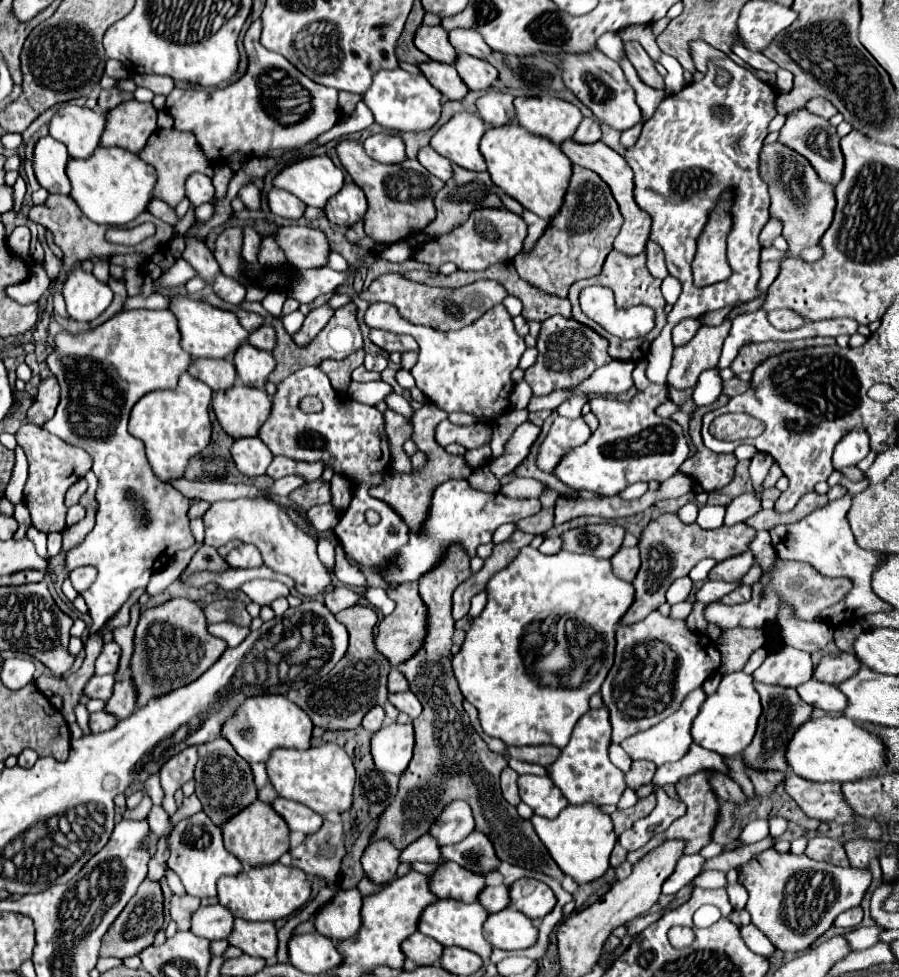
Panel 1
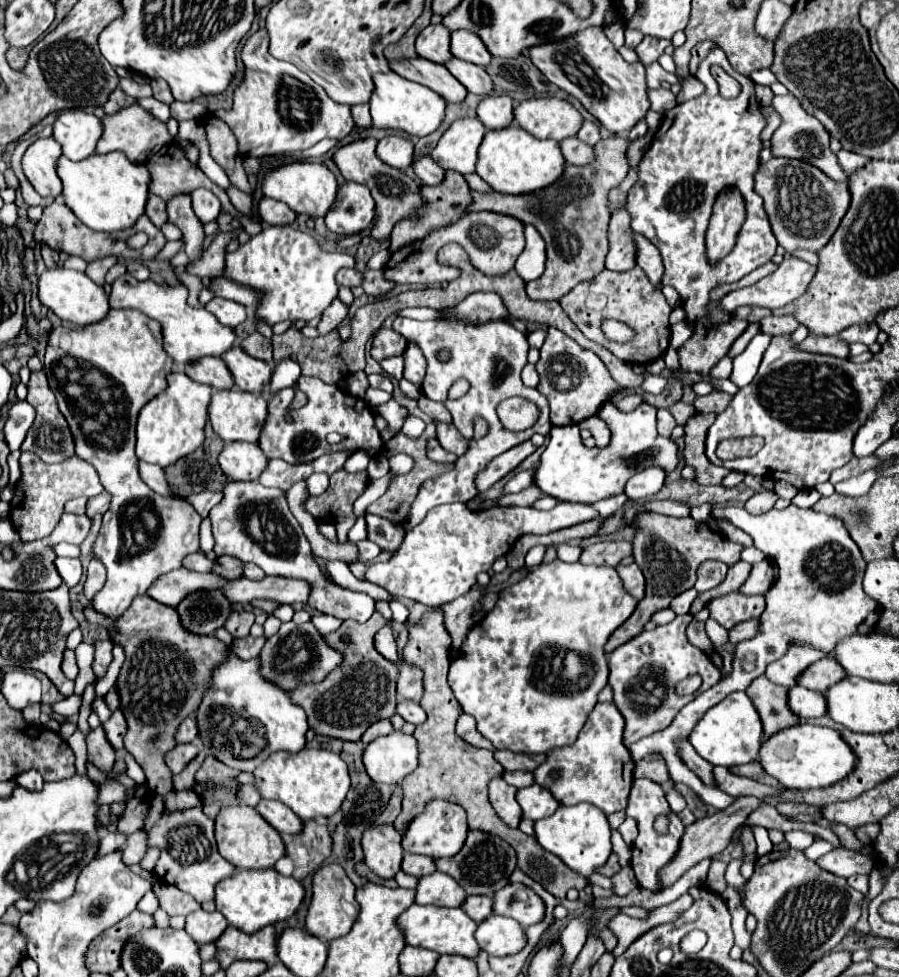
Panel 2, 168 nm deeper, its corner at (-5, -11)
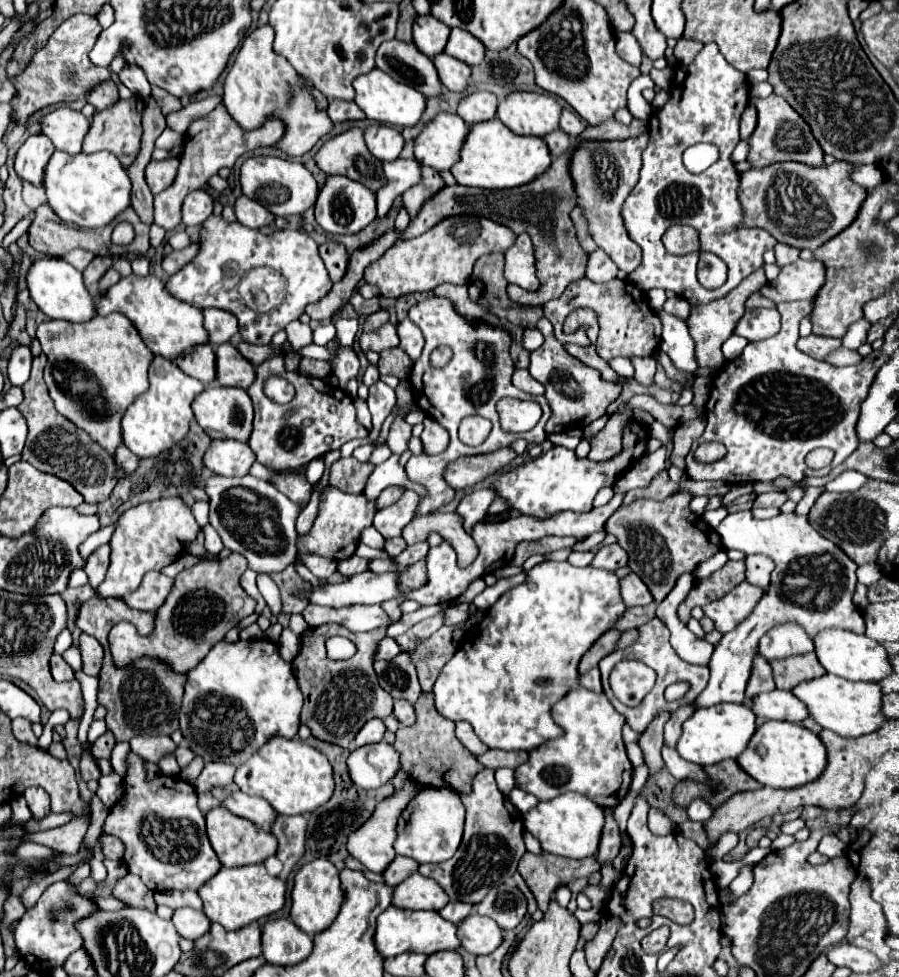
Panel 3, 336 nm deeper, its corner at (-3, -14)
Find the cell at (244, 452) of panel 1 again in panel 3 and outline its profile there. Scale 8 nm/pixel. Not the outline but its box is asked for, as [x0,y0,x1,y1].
[204,440,256,476]

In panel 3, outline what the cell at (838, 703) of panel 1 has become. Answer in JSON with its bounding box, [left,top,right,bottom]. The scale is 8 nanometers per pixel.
[752,690,810,724]

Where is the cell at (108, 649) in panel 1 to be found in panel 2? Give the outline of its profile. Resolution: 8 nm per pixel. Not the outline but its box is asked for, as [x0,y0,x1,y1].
[94,639,112,677]

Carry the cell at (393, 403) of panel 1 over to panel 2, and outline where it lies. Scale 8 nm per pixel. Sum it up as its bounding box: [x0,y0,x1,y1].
[366,387,392,407]

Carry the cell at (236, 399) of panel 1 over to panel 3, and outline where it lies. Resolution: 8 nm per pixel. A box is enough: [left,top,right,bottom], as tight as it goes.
[192,386,254,442]

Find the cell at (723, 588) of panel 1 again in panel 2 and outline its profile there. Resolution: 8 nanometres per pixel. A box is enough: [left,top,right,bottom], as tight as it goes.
[742,561,776,595]

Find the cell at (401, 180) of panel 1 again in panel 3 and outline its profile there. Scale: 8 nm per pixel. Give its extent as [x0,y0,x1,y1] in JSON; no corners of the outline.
[314,128,386,194]

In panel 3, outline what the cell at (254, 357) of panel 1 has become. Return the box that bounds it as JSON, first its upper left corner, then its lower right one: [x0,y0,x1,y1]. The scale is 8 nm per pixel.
[216,342,256,390]

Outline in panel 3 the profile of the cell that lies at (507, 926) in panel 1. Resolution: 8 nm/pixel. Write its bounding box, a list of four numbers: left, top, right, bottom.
[458,914,504,956]

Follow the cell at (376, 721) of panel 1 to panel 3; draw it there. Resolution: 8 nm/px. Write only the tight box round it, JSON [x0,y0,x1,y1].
[354,718,384,748]

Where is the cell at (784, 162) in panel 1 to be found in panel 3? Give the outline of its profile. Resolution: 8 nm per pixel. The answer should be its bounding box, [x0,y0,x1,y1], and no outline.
[738,160,866,250]

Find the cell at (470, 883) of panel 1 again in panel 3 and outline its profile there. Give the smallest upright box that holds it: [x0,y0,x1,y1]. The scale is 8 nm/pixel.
[392,874,448,910]

